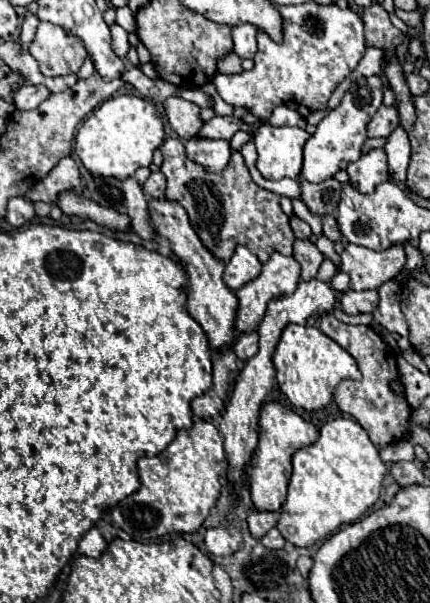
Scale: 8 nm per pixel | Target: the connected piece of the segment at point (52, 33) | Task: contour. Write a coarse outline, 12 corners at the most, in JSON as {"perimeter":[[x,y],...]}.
{"perimeter":[[39,24],[29,52],[45,76],[77,72],[87,56],[79,36]]}

